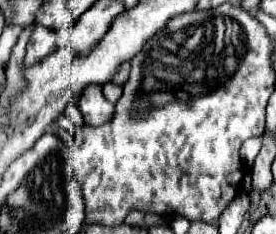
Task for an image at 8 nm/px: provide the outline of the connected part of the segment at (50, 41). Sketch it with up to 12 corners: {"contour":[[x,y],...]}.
{"contour":[[35,25],[25,65],[57,49],[57,31]]}

